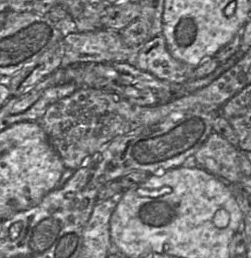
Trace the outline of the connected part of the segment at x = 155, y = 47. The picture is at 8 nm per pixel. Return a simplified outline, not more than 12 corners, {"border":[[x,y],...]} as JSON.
{"border":[[160,34],[140,46],[136,67],[172,83],[195,67],[174,58]]}

